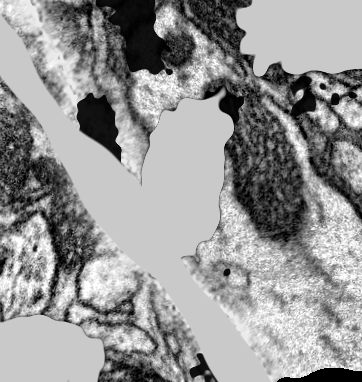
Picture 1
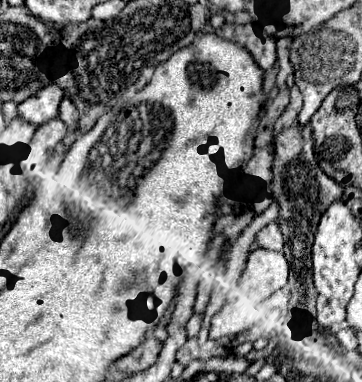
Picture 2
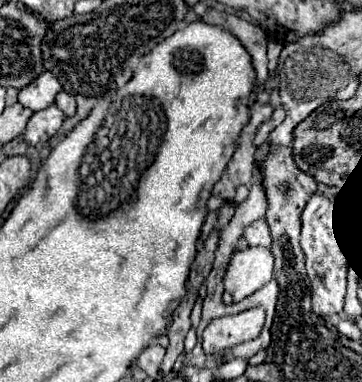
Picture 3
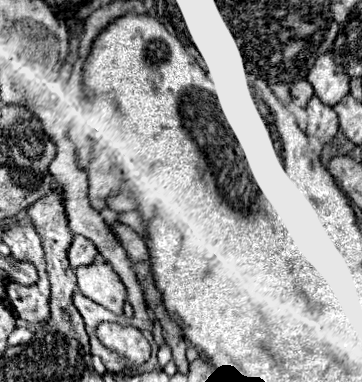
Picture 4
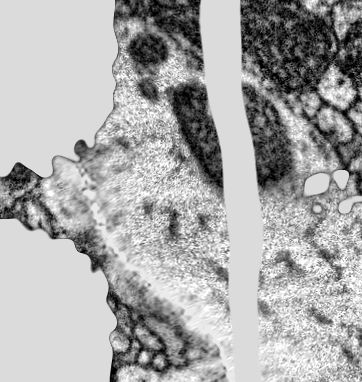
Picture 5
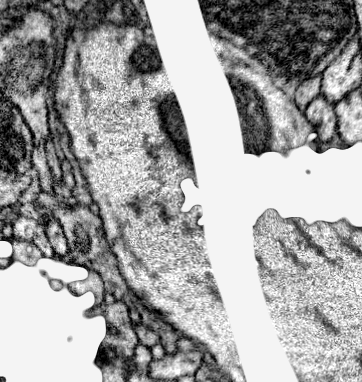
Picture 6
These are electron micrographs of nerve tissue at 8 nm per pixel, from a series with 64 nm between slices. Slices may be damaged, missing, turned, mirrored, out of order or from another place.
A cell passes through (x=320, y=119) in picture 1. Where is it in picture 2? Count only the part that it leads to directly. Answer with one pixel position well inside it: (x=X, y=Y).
(x=45, y=140)

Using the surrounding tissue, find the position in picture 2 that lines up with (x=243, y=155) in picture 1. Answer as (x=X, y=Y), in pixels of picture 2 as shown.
(x=128, y=177)

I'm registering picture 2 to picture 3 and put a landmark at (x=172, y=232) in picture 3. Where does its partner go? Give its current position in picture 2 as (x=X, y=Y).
(x=183, y=229)

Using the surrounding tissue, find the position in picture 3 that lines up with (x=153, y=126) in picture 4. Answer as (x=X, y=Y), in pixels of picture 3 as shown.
(x=189, y=131)

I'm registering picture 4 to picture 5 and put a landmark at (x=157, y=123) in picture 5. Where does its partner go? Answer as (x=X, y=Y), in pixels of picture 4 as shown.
(x=155, y=119)

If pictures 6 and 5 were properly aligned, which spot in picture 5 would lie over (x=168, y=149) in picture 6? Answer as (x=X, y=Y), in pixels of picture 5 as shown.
(x=184, y=138)

